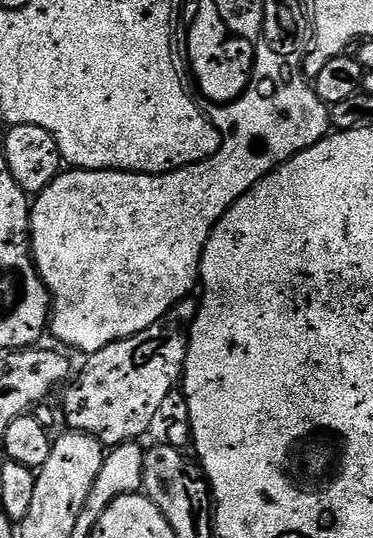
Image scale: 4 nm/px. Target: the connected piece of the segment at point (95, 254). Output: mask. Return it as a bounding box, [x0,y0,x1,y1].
[30,78,330,354]

